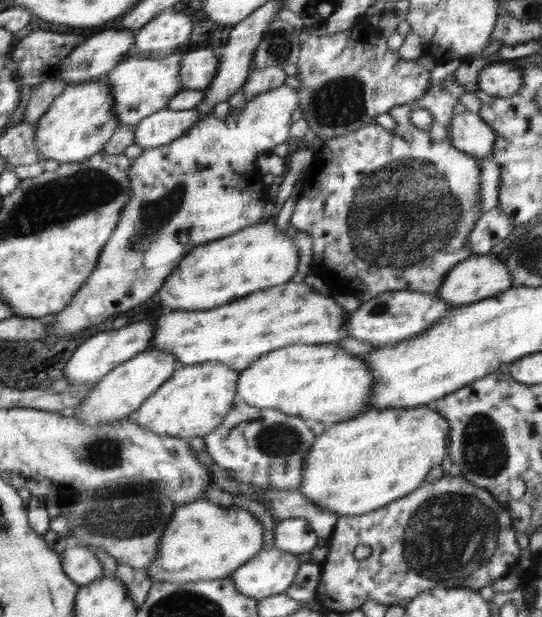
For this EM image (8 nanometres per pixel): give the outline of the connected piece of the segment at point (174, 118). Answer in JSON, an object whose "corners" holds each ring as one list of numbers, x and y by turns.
{"corners":[[161,109,141,119,135,125,135,141,143,149,151,149,171,143,179,139,193,124,197,123,204,115,193,109,174,110]]}

